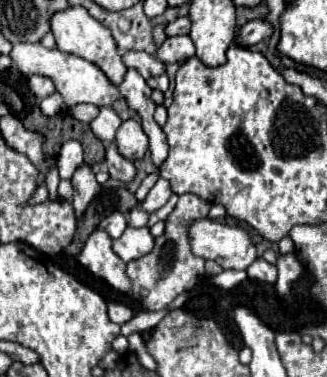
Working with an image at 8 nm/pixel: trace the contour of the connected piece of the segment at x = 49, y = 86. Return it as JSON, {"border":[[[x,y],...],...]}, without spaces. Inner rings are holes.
{"border":[[[32,75],[30,79],[28,79],[28,83],[30,83],[30,89],[32,89],[32,93],[36,95],[36,97],[48,97],[48,95],[52,95],[56,89],[54,89],[54,83],[52,83],[52,79],[48,79],[48,77],[44,77],[44,75]]]}

